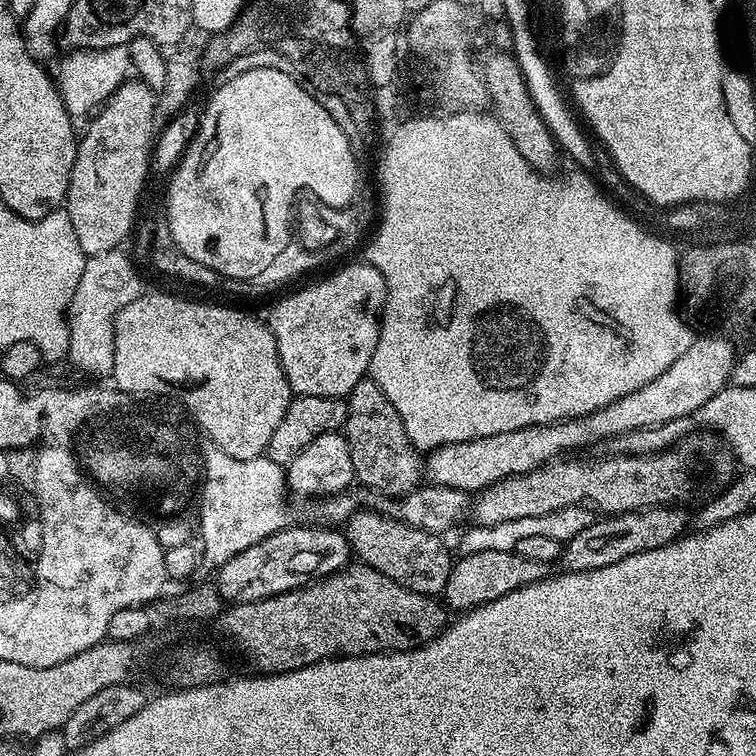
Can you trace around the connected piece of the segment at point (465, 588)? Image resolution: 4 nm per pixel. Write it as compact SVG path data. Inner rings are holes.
M482 550L478 554L461 555L450 570L450 578L444 586L442 600L449 609L467 610L477 608L486 602L494 602L494 598L502 598L502 594L510 594L522 586L530 586L543 580L546 566L542 562L530 561L515 550Z

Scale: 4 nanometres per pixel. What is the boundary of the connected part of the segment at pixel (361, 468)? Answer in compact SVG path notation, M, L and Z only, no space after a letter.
M365 378L350 390L346 403L348 413L342 434L348 439L355 479L387 498L399 498L412 491L422 480L422 456L406 434L390 398L371 378Z

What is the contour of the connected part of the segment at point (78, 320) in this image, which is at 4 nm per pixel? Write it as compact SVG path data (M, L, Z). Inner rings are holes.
M124 250L94 254L85 259L82 266L82 278L70 298L68 307L68 343L67 363L72 363L80 372L89 372L92 376L111 377L114 370L114 322L122 310L134 298L142 295L140 276Z

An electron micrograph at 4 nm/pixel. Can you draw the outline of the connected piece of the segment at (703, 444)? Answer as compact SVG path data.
M707 430L694 431L673 448L667 448L665 452L653 456L605 455L600 458L604 460L596 460L593 464L570 459L561 458L551 464L543 464L542 467L530 470L526 474L502 478L502 482L483 488L471 505L471 519L476 519L473 521L481 528L489 528L498 526L502 522L514 522L518 518L538 518L567 508L581 507L596 514L617 516L623 512L643 512L645 508L689 506L688 504L695 505L697 502L704 502L716 496L738 475L736 457L716 433Z

